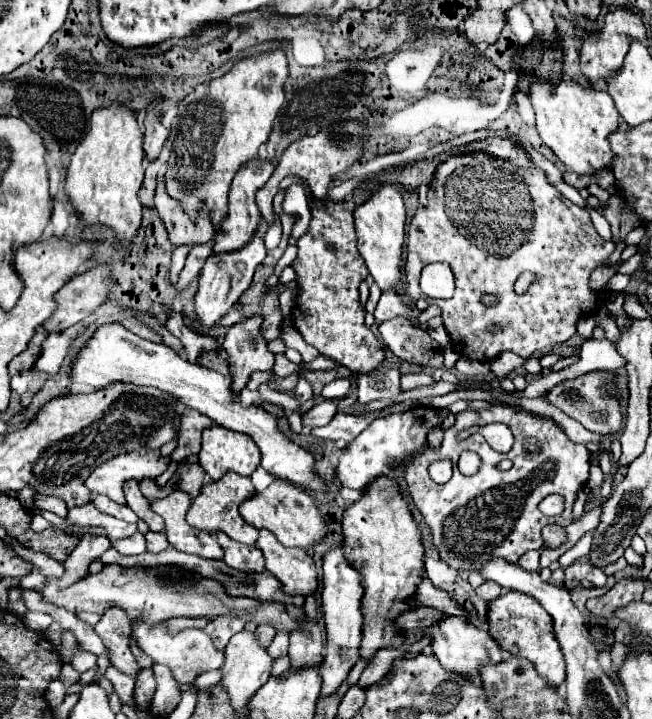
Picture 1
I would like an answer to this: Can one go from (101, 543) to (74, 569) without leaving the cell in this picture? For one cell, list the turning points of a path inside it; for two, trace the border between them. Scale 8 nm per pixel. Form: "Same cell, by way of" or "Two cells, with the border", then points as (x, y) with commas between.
Same cell, by way of (89, 554)

